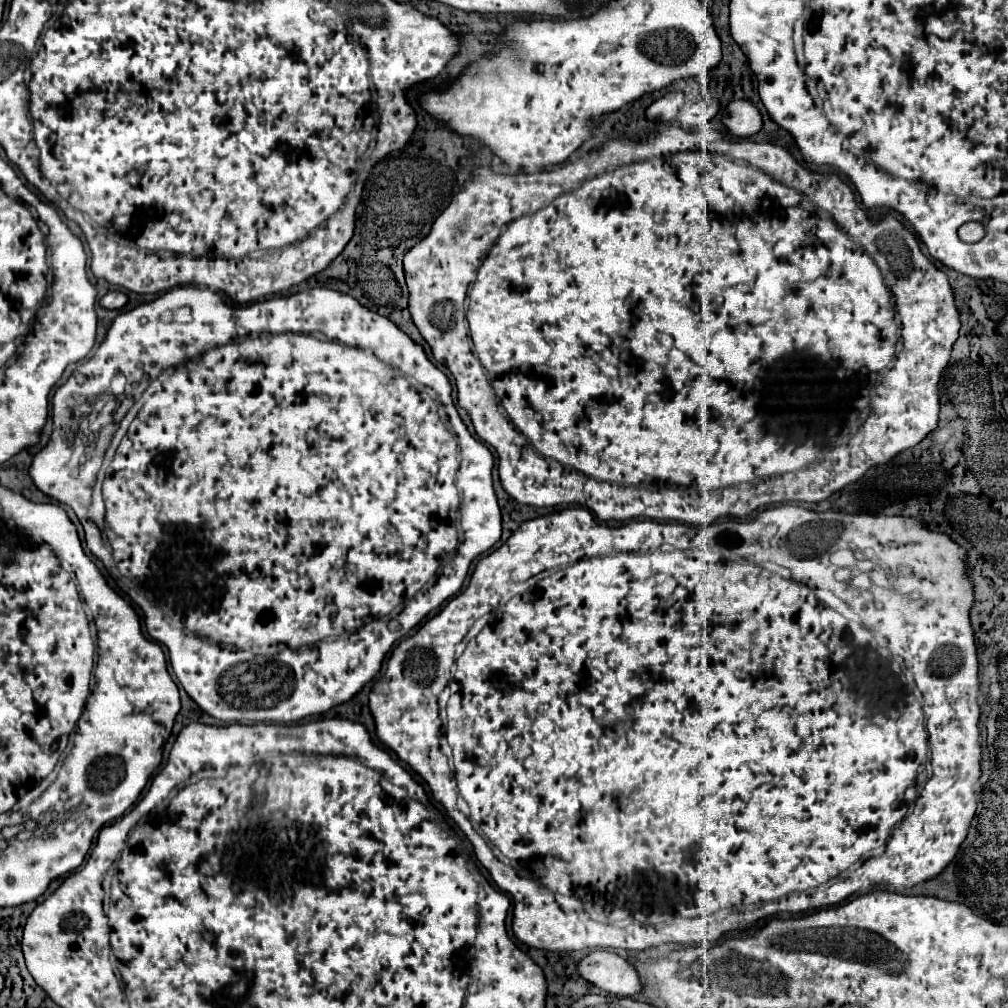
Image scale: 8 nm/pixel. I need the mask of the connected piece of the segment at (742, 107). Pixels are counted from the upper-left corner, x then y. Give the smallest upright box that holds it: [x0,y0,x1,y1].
[724,99,762,137]

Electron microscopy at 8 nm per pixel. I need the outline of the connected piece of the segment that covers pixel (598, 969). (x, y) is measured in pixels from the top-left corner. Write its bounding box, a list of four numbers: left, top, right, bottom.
[578,951,642,995]

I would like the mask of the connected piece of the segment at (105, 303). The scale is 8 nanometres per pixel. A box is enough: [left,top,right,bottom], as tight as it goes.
[100,291,128,309]

